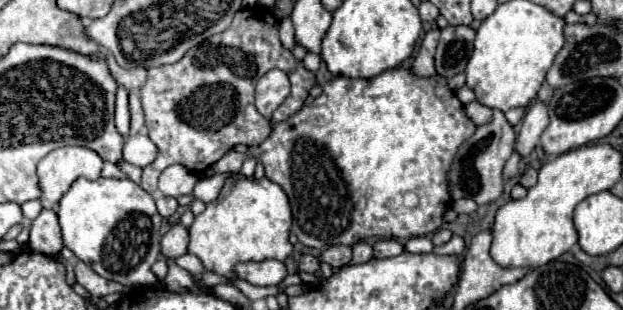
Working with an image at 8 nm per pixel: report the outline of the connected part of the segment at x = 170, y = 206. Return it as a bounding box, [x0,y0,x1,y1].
[156,197,178,219]

